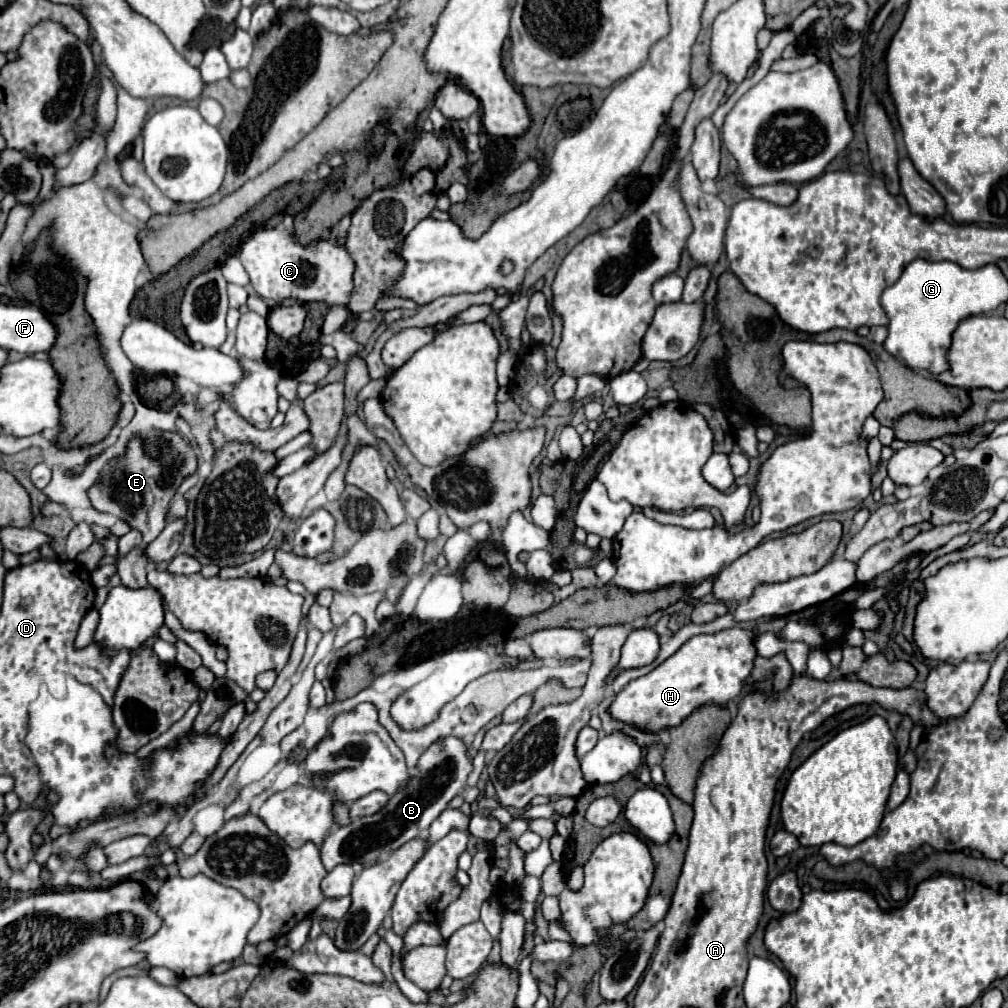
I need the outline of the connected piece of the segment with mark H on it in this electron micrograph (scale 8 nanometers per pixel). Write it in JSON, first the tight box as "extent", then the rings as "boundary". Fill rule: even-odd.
{"extent":[609,628,757,732],"boundary":[[[727,628],[715,634],[699,634],[693,636],[689,642],[685,642],[671,658],[667,658],[663,664],[659,664],[655,670],[649,674],[631,680],[615,698],[615,702],[609,706],[609,712],[623,722],[631,722],[639,726],[641,730],[647,732],[659,732],[661,728],[671,728],[681,724],[697,706],[701,704],[727,704],[735,696],[741,694],[745,680],[751,674],[751,668],[757,658],[757,648],[755,648],[755,638],[757,634],[753,630],[743,630],[743,628]]]}

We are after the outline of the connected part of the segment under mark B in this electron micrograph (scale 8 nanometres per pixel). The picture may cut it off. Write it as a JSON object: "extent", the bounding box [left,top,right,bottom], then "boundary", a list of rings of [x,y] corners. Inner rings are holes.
{"extent":[321,736,473,870],"boundary":[[[447,736],[431,744],[431,748],[423,752],[423,756],[419,758],[417,764],[419,774],[411,776],[409,782],[389,798],[383,810],[379,810],[373,816],[363,816],[359,820],[353,820],[351,824],[337,828],[333,834],[325,838],[321,846],[321,860],[325,870],[333,870],[337,864],[353,864],[353,862],[371,864],[375,860],[387,858],[393,850],[397,850],[405,842],[421,836],[431,826],[431,822],[447,808],[447,804],[455,796],[465,792],[471,770],[473,770],[473,758],[469,754],[469,744],[465,740]]]}

